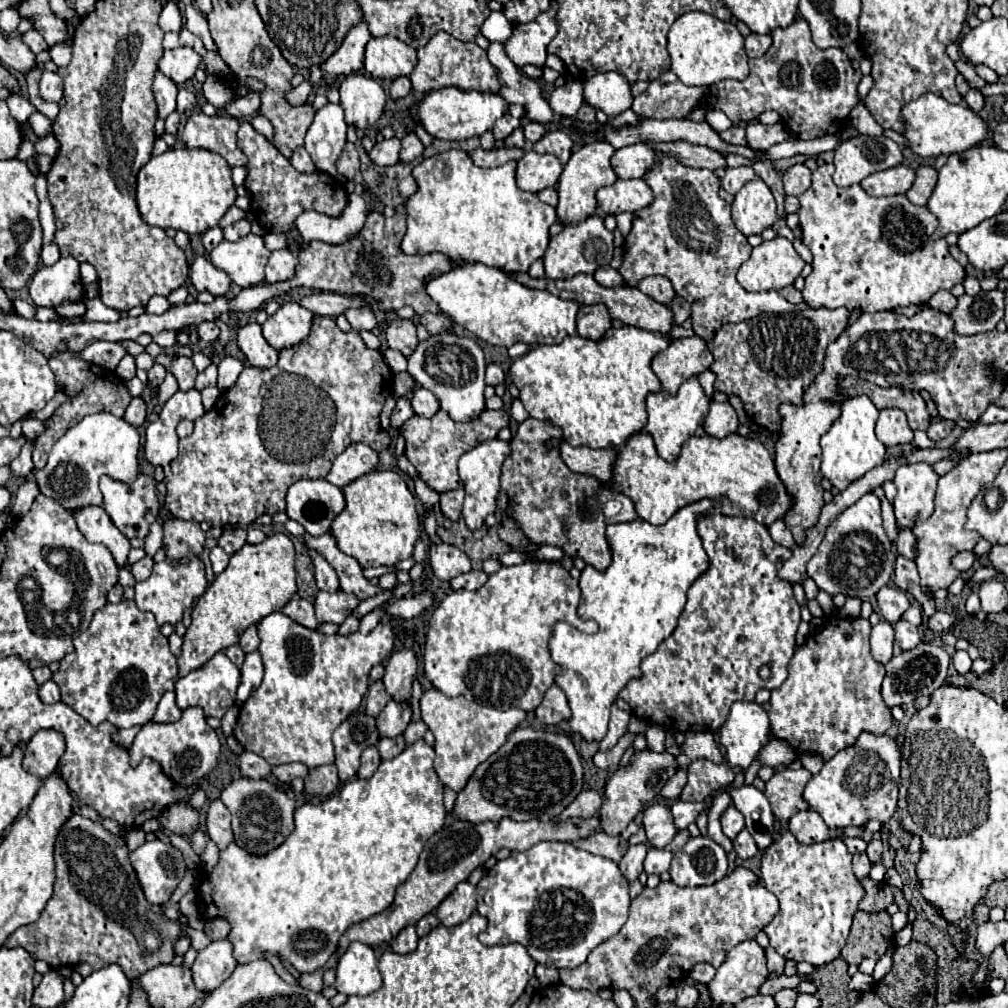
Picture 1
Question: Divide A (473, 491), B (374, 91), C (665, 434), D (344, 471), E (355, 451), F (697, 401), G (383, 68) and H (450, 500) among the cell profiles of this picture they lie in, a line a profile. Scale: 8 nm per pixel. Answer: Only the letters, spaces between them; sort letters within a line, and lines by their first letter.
A
B
C F
D E
G
H

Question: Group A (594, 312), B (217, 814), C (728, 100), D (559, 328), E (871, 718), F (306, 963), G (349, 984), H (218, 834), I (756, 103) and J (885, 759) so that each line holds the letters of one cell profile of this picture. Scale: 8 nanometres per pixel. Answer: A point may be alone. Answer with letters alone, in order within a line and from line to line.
A
B H
C I
D
E
F
G
J

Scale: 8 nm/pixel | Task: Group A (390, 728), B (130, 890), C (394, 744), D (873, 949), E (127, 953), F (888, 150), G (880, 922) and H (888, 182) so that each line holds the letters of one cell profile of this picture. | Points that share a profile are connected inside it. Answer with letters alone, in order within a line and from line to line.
A
B E
C
D G
F
H

